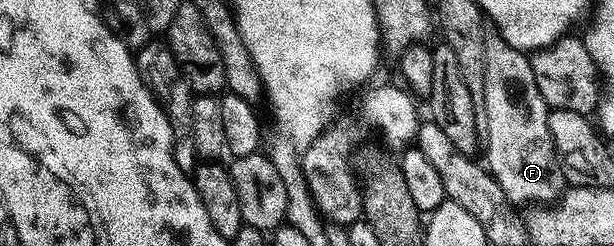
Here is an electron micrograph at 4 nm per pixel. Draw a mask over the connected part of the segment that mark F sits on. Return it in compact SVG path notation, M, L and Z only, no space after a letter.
M494 36L487 41L486 44L486 71L484 72L484 104L481 109L484 111L484 154L486 150L486 158L484 157L484 165L490 171L492 177L500 184L500 188L504 192L507 202L511 204L519 204L518 202L530 202L528 204L550 204L562 197L567 189L568 183L562 164L558 160L558 151L552 140L552 132L548 128L548 120L550 119L551 109L547 106L544 96L540 96L540 88L536 86L536 76L532 72L532 64L529 57L523 51L509 46L505 39L501 36Z

